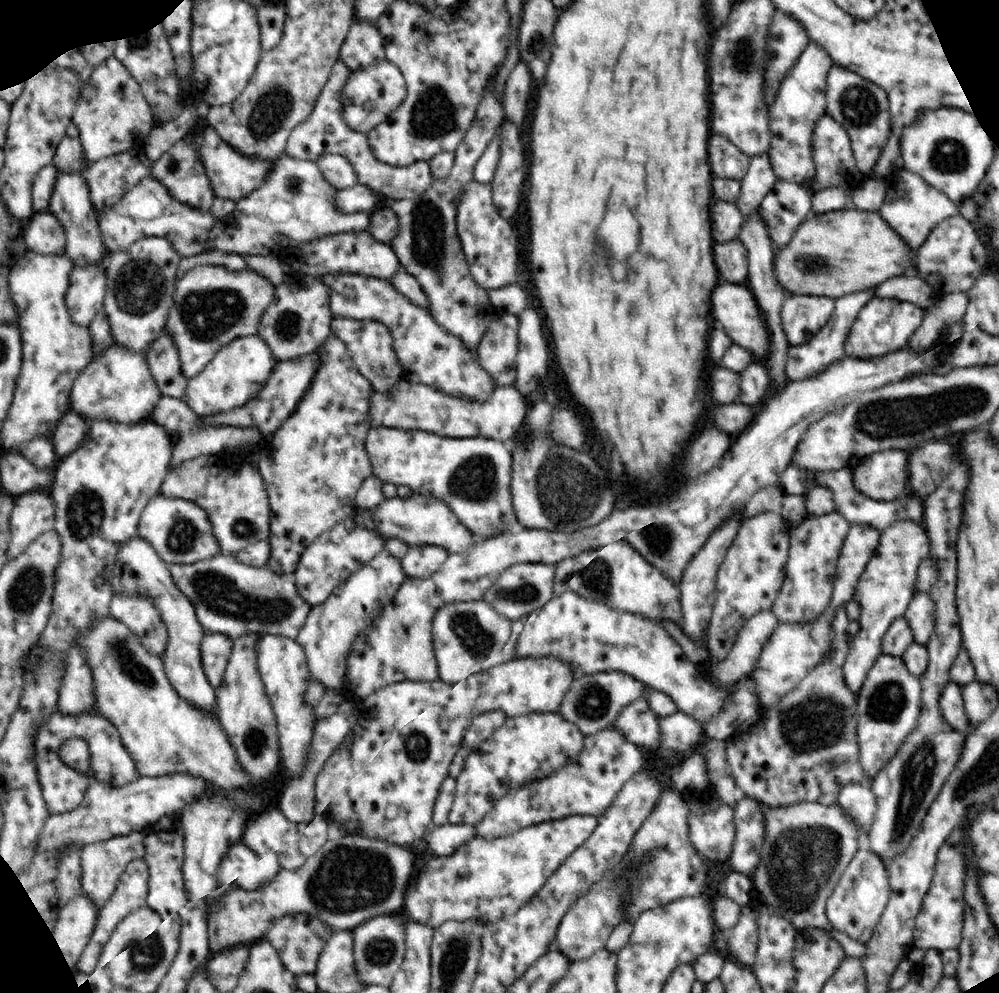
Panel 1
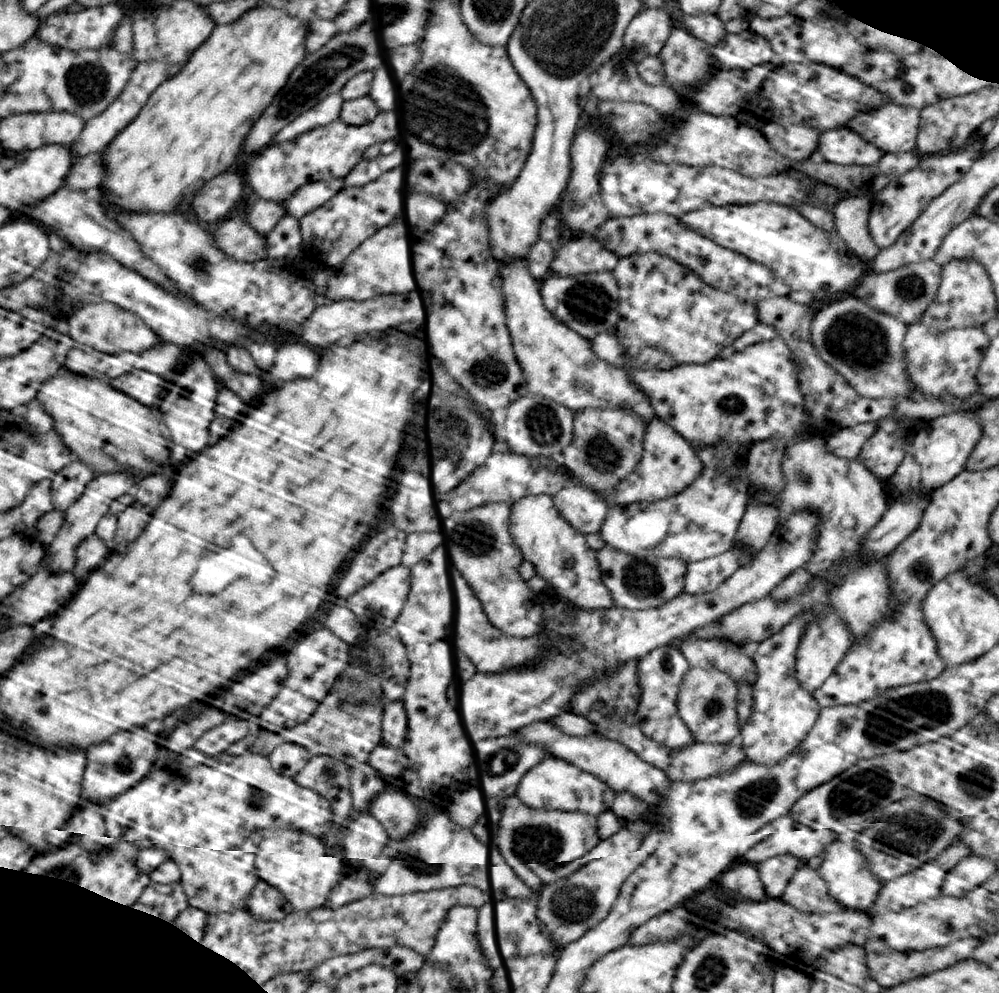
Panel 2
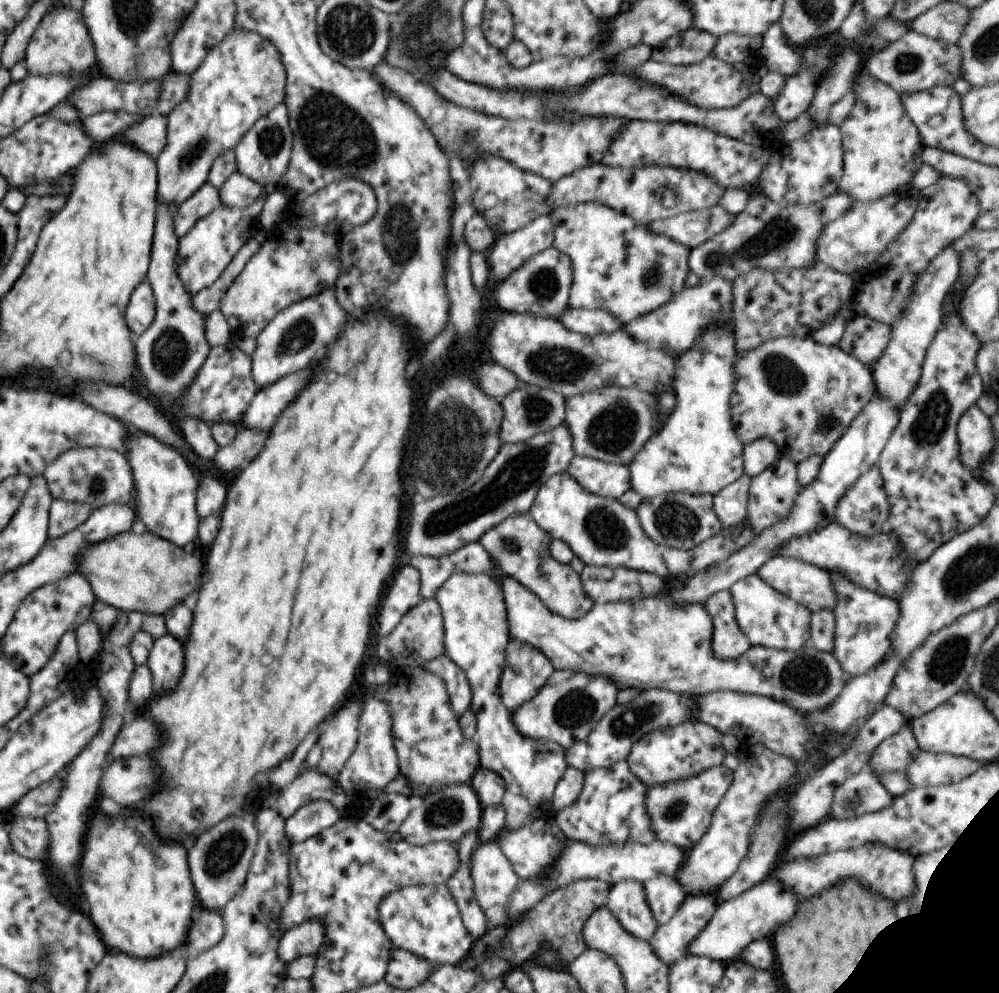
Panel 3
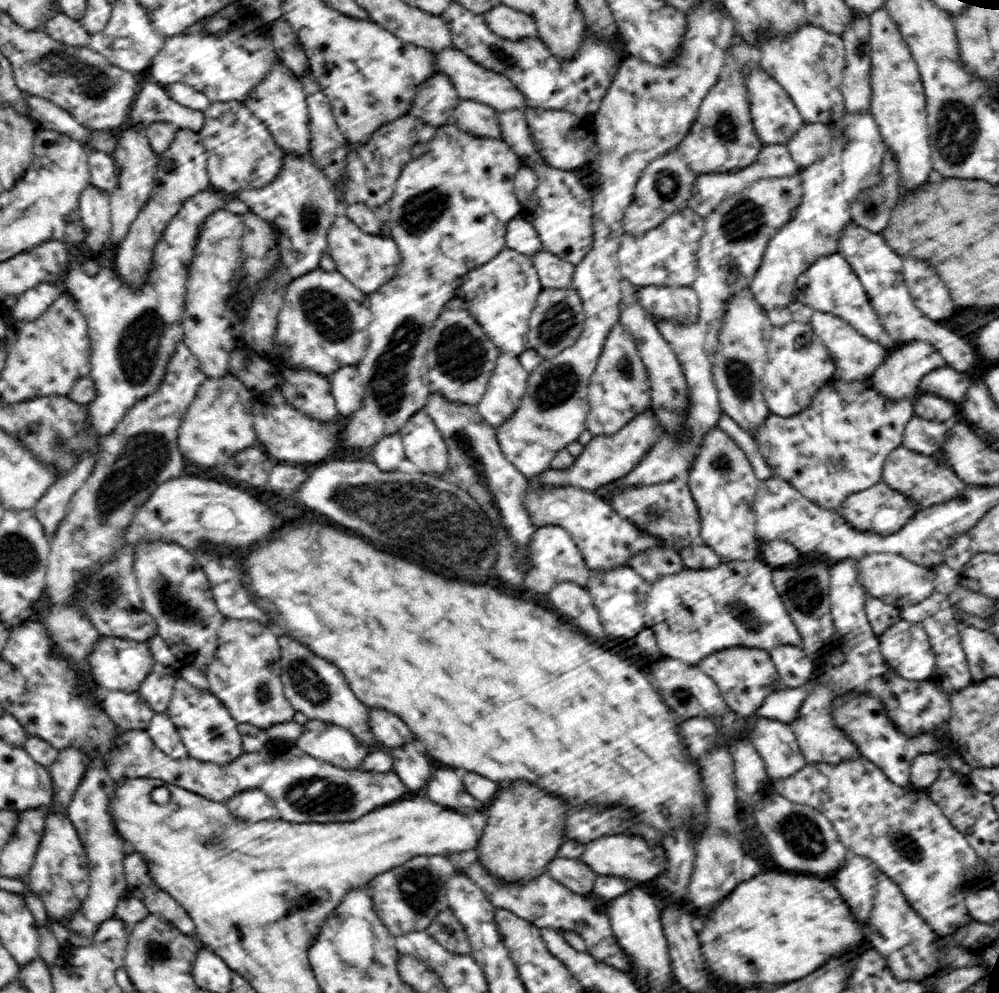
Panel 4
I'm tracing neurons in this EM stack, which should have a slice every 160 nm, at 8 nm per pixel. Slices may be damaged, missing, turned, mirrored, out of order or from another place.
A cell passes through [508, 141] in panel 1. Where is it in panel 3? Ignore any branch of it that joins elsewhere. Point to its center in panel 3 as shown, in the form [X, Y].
[337, 746]

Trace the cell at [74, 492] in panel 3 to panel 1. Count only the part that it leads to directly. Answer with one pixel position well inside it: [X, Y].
[883, 325]

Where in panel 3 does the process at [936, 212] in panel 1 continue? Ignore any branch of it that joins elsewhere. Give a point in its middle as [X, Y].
[28, 533]

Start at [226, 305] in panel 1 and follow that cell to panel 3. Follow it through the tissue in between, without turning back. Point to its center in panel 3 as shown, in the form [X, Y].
[681, 813]

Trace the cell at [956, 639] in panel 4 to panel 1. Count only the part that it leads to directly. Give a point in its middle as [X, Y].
[362, 45]

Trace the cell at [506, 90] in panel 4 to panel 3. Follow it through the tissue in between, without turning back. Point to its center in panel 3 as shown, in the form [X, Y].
[897, 373]

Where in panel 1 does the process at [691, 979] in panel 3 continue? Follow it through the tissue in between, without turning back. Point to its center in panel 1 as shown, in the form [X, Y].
[68, 158]

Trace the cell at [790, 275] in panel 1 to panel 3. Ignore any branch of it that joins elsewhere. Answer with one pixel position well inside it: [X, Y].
[134, 572]

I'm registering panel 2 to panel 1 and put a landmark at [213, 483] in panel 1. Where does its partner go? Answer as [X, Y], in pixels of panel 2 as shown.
[656, 720]

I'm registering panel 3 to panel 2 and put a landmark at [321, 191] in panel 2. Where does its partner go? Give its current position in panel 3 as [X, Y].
[229, 268]

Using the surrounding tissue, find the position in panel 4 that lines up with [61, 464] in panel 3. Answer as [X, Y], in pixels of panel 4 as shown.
[383, 920]

